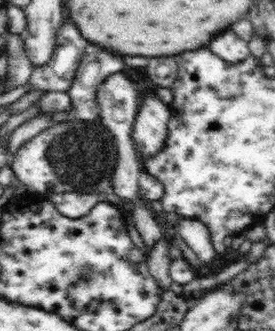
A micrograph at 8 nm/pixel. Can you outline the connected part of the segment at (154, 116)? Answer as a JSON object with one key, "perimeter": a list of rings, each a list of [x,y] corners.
{"perimeter":[[[155,92],[146,94],[146,98],[142,96],[142,105],[132,132],[133,141],[142,161],[144,158],[156,156],[158,150],[164,146],[170,118],[169,106],[164,104]]]}

